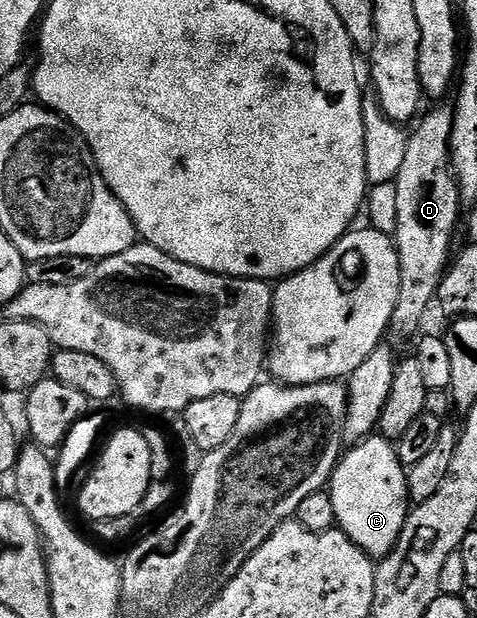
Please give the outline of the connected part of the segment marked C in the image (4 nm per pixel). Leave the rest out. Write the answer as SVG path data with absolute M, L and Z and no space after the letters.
M372 435L350 448L340 457L335 473L329 482L329 492L333 499L335 524L342 529L343 534L349 538L361 551L365 551L372 559L387 557L399 542L401 531L407 522L409 512L409 498L407 495L407 469L399 462L395 445L382 435Z

